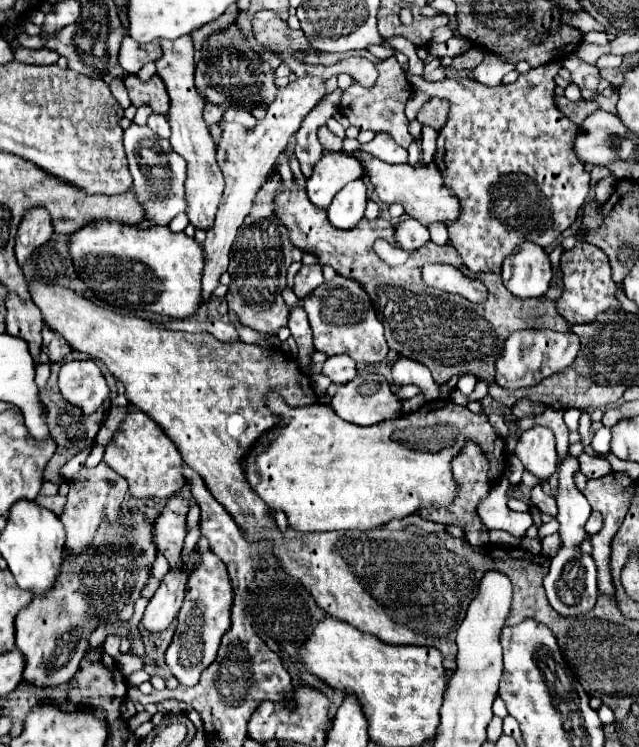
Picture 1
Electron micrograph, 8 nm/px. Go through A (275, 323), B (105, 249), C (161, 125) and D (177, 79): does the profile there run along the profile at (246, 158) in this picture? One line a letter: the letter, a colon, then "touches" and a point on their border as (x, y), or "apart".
A: touches (241, 225)
B: touches (201, 274)
C: apart
D: touches (223, 189)

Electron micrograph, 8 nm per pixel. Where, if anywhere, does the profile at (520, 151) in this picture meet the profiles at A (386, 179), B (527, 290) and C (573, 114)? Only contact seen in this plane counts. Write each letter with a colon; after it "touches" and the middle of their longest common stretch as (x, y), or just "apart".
A: touches (451, 190)
B: touches (516, 246)
C: touches (564, 114)

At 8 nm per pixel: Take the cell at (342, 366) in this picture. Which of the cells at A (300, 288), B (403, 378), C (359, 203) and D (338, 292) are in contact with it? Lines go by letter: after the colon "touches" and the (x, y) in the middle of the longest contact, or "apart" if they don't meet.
A: apart
B: apart
C: apart
D: touches (343, 354)

